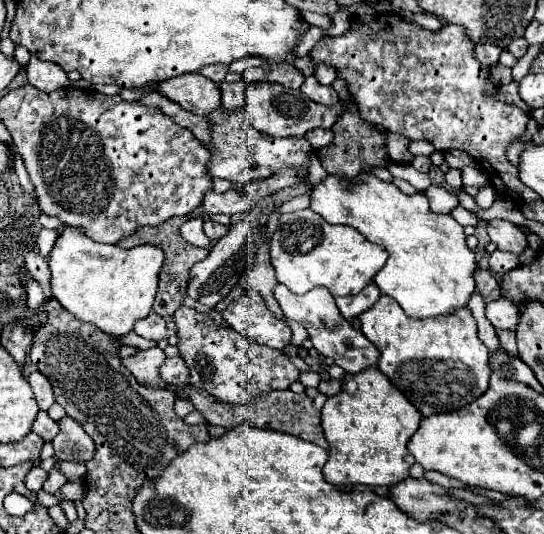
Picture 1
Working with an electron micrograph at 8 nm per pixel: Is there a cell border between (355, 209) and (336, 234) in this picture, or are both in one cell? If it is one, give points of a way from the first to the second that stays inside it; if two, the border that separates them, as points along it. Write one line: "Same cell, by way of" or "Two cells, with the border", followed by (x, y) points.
Two cells, with the border (309, 208), (318, 213), (331, 225), (341, 224), (353, 227), (367, 241), (379, 244), (387, 251), (387, 262), (383, 269), (375, 275), (374, 282)

